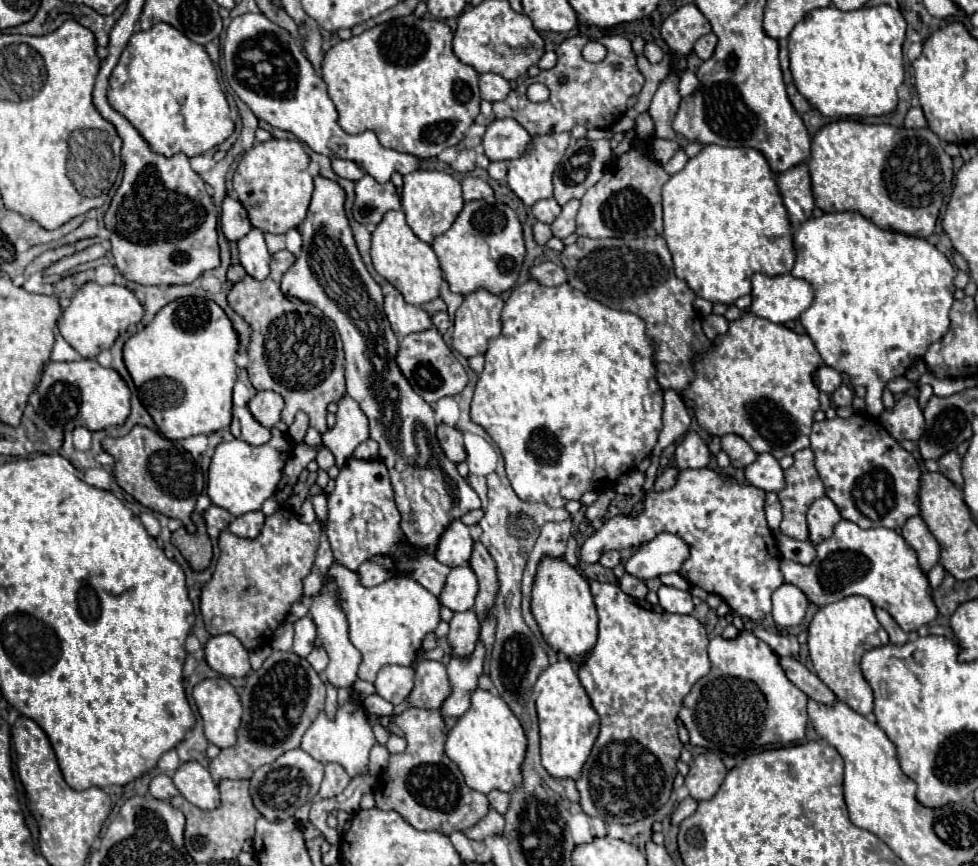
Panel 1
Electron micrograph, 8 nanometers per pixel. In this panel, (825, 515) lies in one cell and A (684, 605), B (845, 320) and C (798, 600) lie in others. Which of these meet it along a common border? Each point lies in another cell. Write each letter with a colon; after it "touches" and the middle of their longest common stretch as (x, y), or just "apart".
A: apart
B: apart
C: apart

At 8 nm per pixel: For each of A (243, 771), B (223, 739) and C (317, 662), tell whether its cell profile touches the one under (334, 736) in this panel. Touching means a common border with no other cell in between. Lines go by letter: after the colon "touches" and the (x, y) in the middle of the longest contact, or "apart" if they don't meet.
A: touches (309, 726)
B: apart
C: apart

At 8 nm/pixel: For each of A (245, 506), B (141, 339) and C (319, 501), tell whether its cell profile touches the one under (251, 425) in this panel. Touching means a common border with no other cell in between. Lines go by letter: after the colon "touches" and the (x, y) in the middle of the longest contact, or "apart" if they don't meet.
A: touches (252, 444)
B: touches (232, 417)
C: apart

